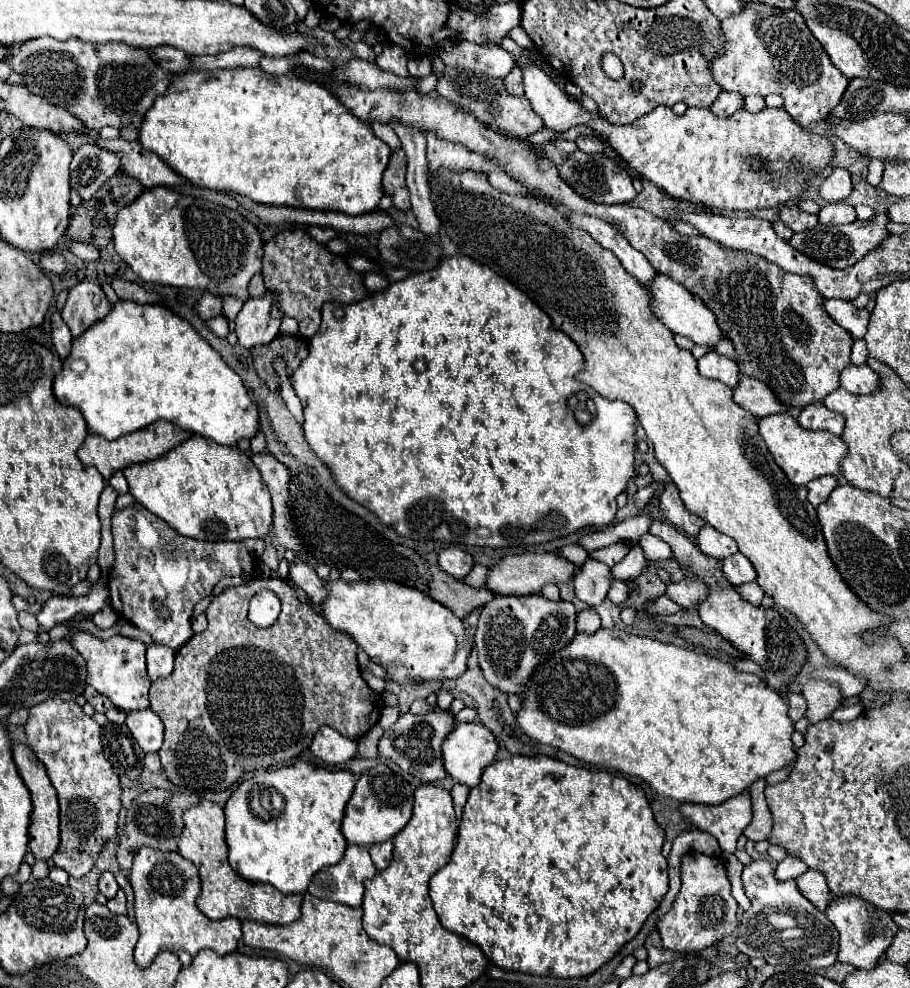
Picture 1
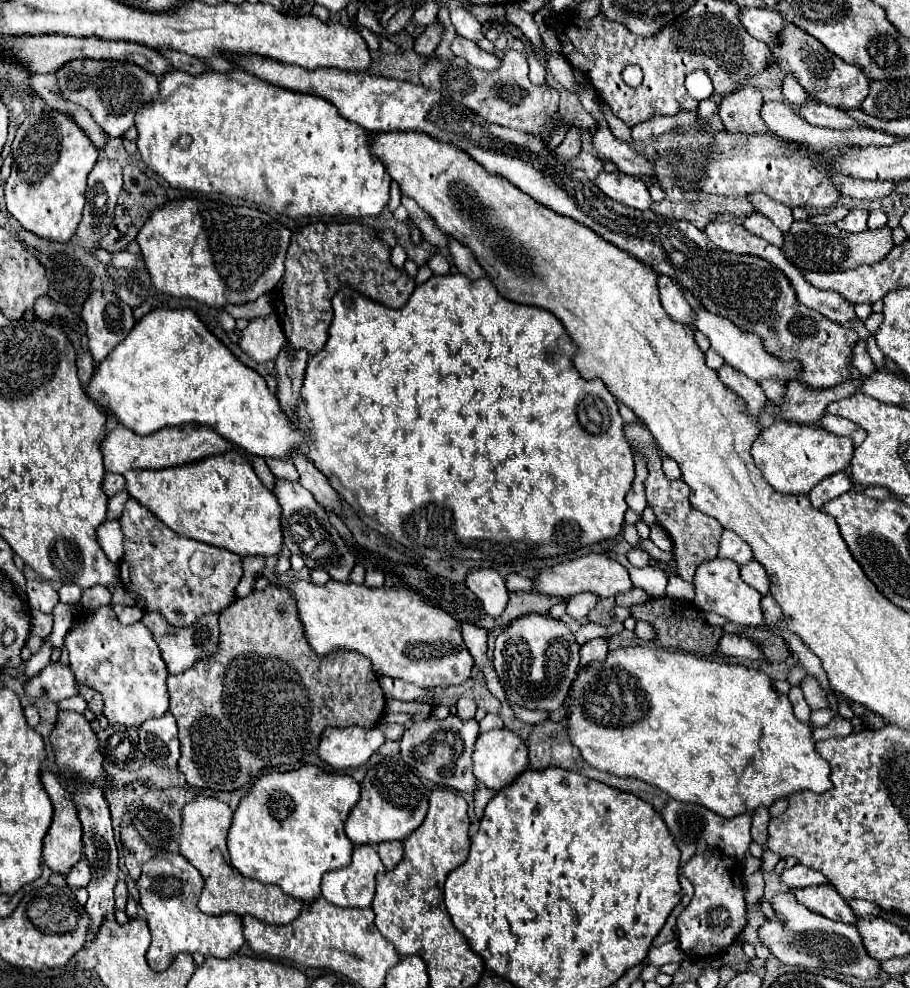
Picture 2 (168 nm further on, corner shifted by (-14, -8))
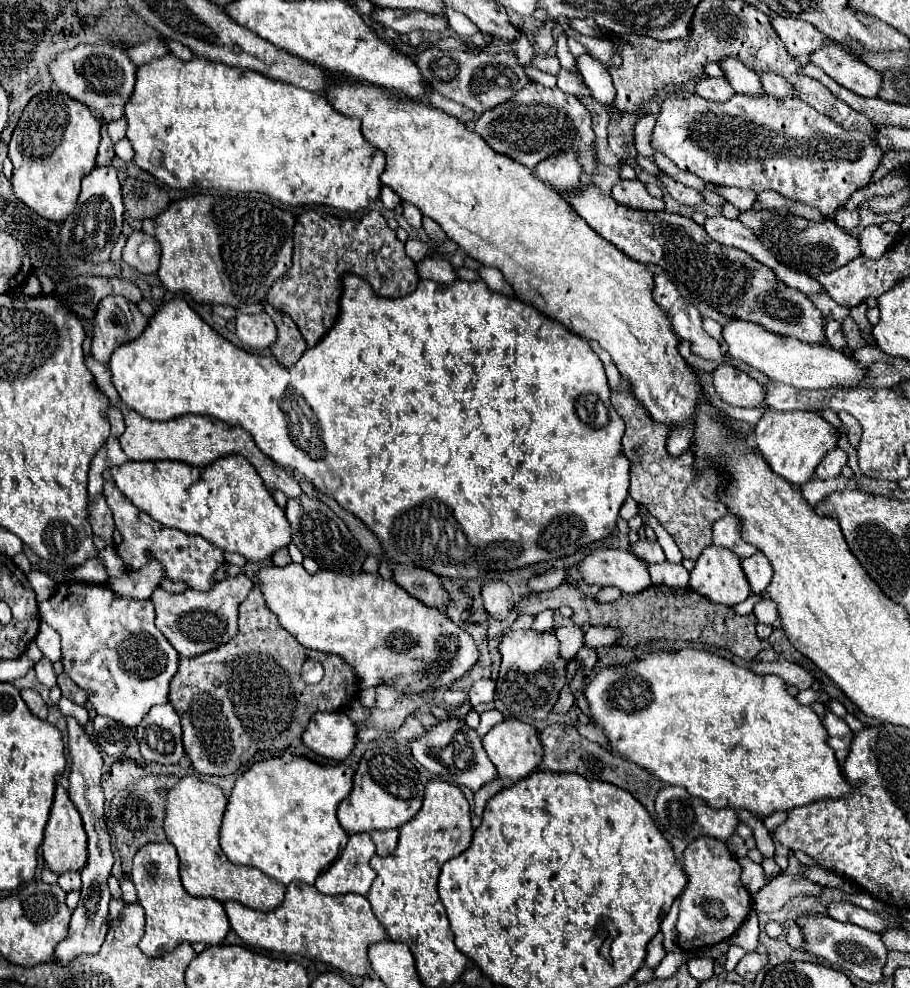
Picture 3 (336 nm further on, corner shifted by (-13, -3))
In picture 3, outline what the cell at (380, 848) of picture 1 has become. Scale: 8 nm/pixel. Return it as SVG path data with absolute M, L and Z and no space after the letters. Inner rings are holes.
M391 829L391 831L373 831L371 839L377 845L377 855L385 857L385 855L393 853L395 847L397 847L397 837L399 837L397 829Z

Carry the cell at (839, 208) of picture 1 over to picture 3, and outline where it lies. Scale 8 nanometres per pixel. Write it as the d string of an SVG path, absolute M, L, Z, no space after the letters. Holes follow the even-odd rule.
M843 209L843 211L835 213L835 223L839 227L843 227L845 231L851 231L859 225L859 211L857 209Z

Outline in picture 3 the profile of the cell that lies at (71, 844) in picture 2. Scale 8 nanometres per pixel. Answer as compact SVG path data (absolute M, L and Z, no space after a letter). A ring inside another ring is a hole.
M59 785L55 791L55 801L53 801L53 809L49 815L49 823L45 827L41 855L43 855L45 865L57 875L61 875L65 871L81 871L87 865L87 835L83 829L83 821L79 817L79 811L71 803L67 791Z

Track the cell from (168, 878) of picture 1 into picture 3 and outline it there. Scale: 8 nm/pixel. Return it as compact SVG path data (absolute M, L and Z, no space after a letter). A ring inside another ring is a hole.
M169 841L143 845L133 859L131 881L139 891L139 903L145 909L145 935L139 941L139 949L149 957L161 957L173 951L179 943L205 943L219 945L227 931L229 921L223 903L217 899L193 897L189 895L179 879L179 859L177 851Z

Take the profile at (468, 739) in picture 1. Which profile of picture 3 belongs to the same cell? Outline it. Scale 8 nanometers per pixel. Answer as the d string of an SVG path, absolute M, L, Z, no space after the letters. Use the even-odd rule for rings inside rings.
M513 717L495 725L483 737L483 747L485 747L487 755L491 757L493 765L497 767L499 777L507 777L513 783L525 779L529 773L533 773L543 759L543 745L541 745L541 739L539 739L539 731L533 725L523 723L519 719L513 719Z

